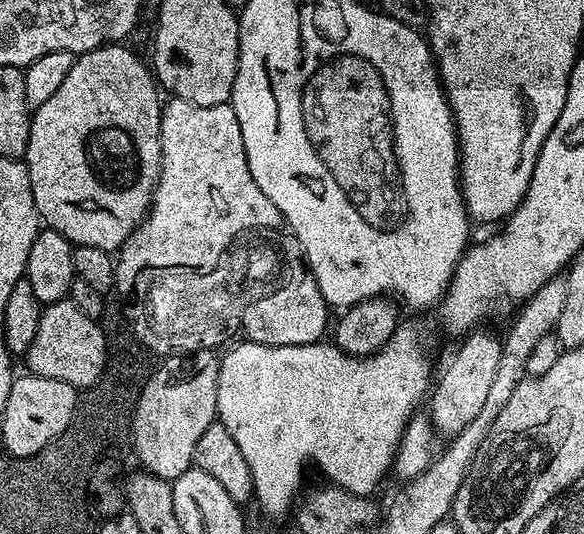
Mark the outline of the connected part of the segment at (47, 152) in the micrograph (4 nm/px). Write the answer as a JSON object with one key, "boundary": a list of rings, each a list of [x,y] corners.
{"boundary":[[[110,44],[89,50],[86,54],[74,57],[71,72],[59,84],[59,89],[32,111],[29,119],[29,143],[25,149],[24,163],[29,168],[31,176],[31,192],[35,196],[37,213],[43,219],[44,225],[51,230],[57,230],[67,241],[77,246],[99,248],[103,252],[120,251],[122,244],[133,235],[142,220],[149,213],[149,204],[153,200],[153,189],[157,187],[157,177],[161,174],[161,107],[163,98],[157,95],[158,83],[151,73],[150,67],[141,63],[137,54],[132,54],[125,44]]]}

